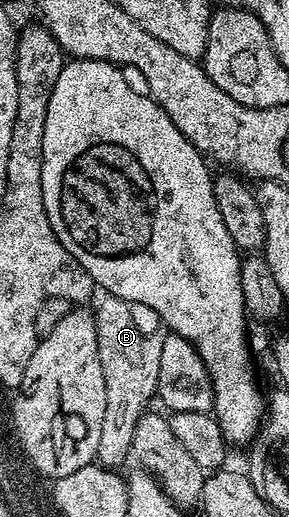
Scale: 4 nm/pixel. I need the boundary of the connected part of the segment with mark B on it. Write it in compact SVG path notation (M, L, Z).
M105 295L103 299L94 308L98 358L102 362L102 378L106 378L106 418L102 418L102 438L96 460L103 467L116 470L124 459L129 459L134 426L149 407L148 399L156 396L166 332L160 315L150 306L117 296Z

